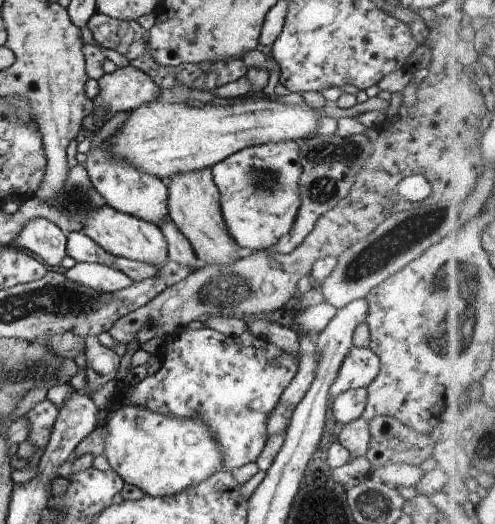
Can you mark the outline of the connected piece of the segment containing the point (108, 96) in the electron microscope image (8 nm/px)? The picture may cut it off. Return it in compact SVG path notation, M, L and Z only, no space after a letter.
M130 64L104 74L98 85L99 93L92 100L93 107L94 111L99 108L103 110L106 121L118 111L131 112L142 104L156 101L162 91L147 73Z

